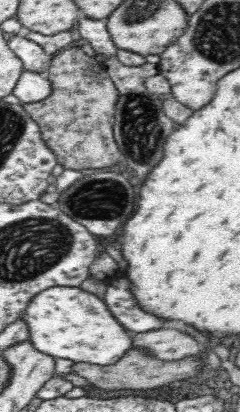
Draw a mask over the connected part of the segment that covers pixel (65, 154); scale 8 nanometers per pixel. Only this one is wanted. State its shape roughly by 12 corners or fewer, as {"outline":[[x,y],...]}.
{"outline":[[81,47],[23,103],[65,169],[119,162],[117,87]]}

